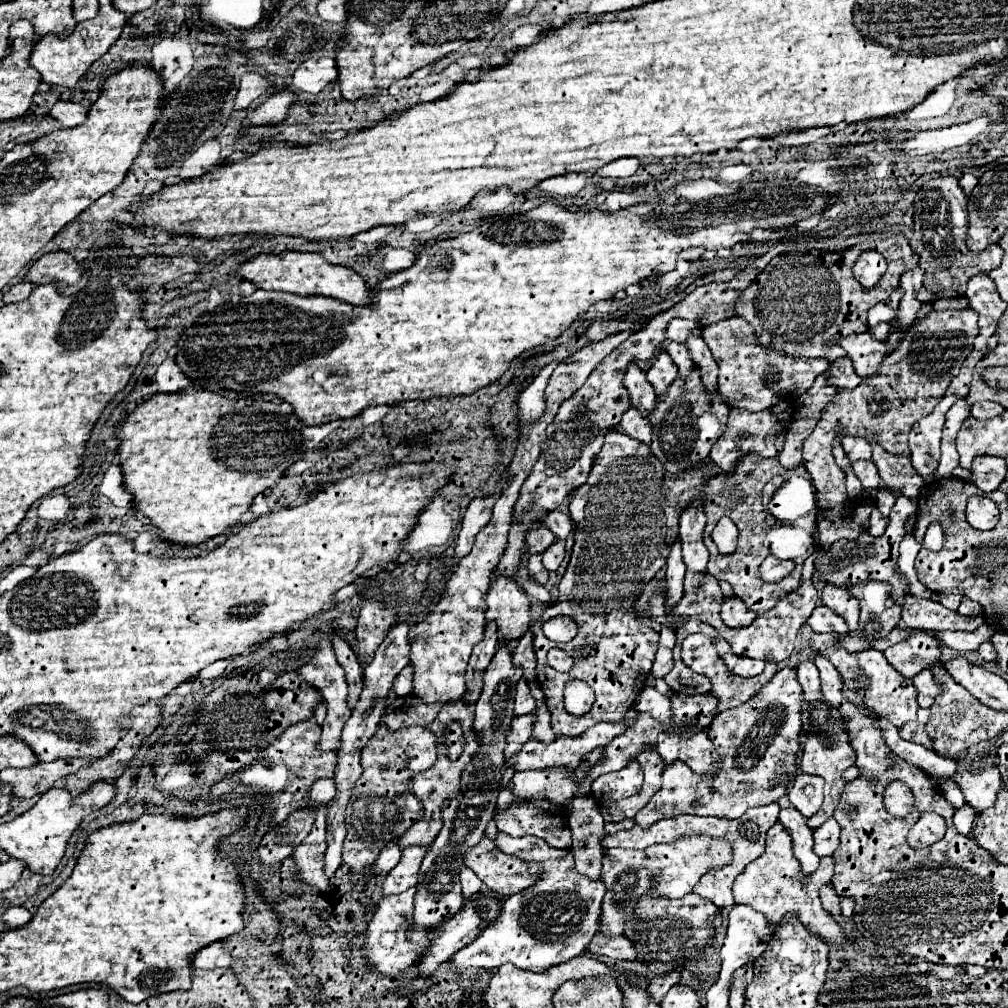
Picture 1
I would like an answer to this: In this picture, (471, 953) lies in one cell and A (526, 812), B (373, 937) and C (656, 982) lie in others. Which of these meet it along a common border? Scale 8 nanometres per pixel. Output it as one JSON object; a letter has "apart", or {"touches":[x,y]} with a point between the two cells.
{"A":{"touches":[527,834]},"B":"apart","C":"apart"}

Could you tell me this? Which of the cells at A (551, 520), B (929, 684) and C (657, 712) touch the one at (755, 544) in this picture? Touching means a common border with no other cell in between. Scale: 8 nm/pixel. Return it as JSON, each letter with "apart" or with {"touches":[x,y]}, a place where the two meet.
{"A":{"touches":[572,519]},"B":"apart","C":{"touches":[638,695]}}

